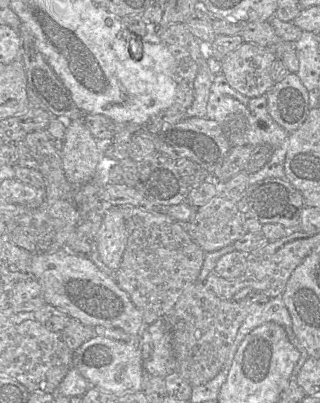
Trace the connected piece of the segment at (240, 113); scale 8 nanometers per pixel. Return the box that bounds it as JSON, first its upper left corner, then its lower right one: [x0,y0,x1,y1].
[206,72,289,185]

